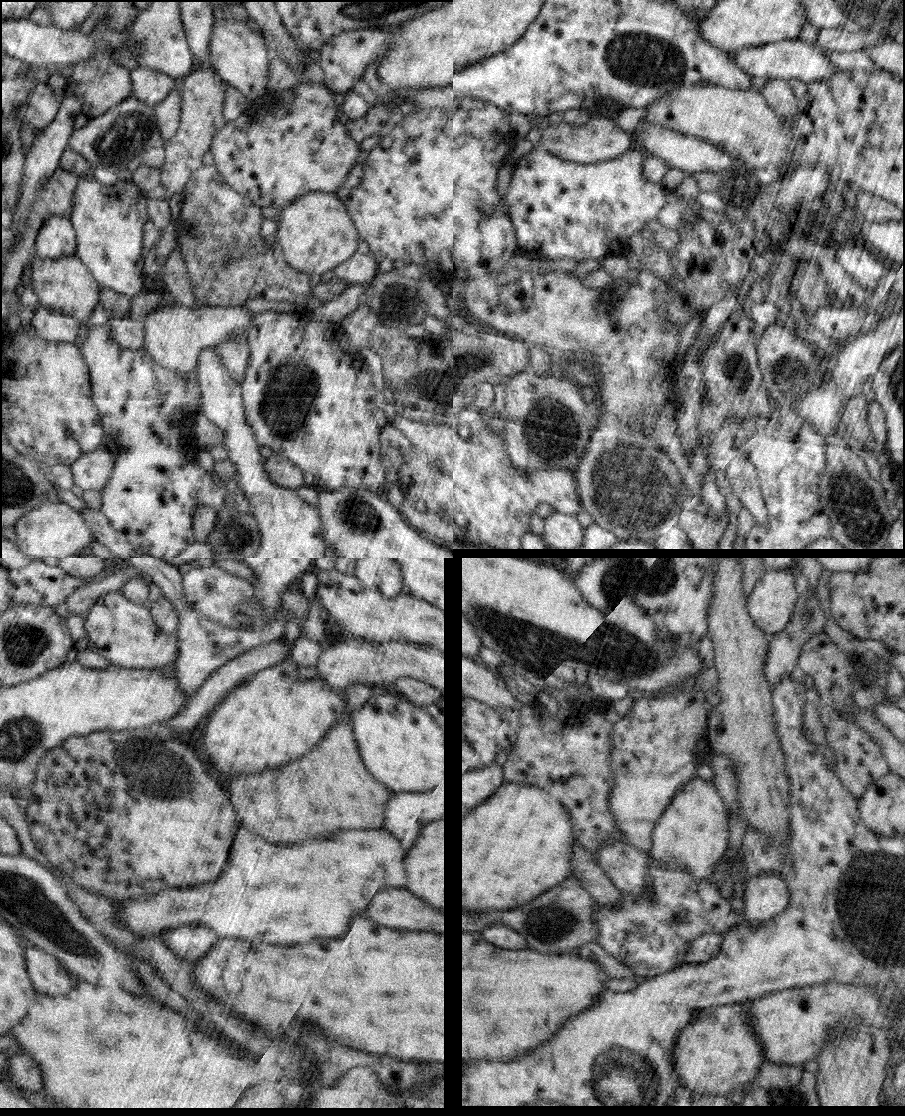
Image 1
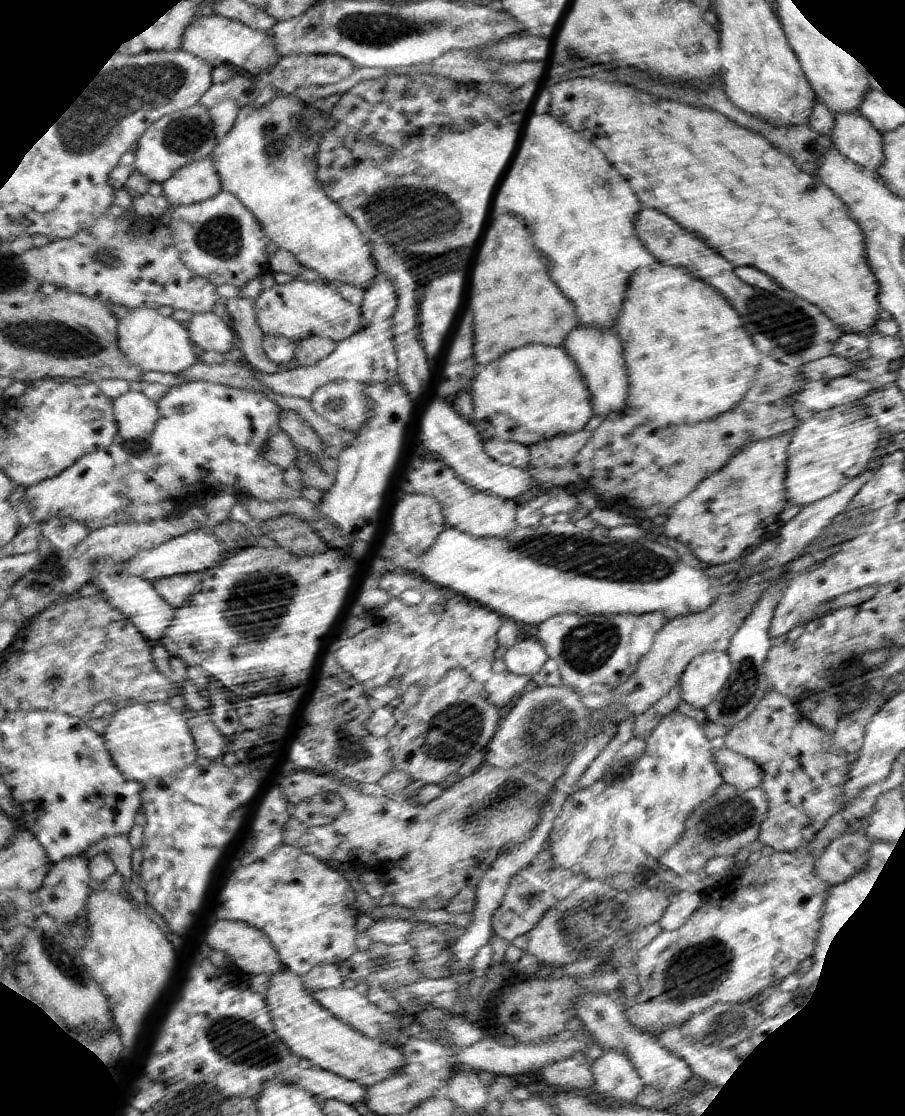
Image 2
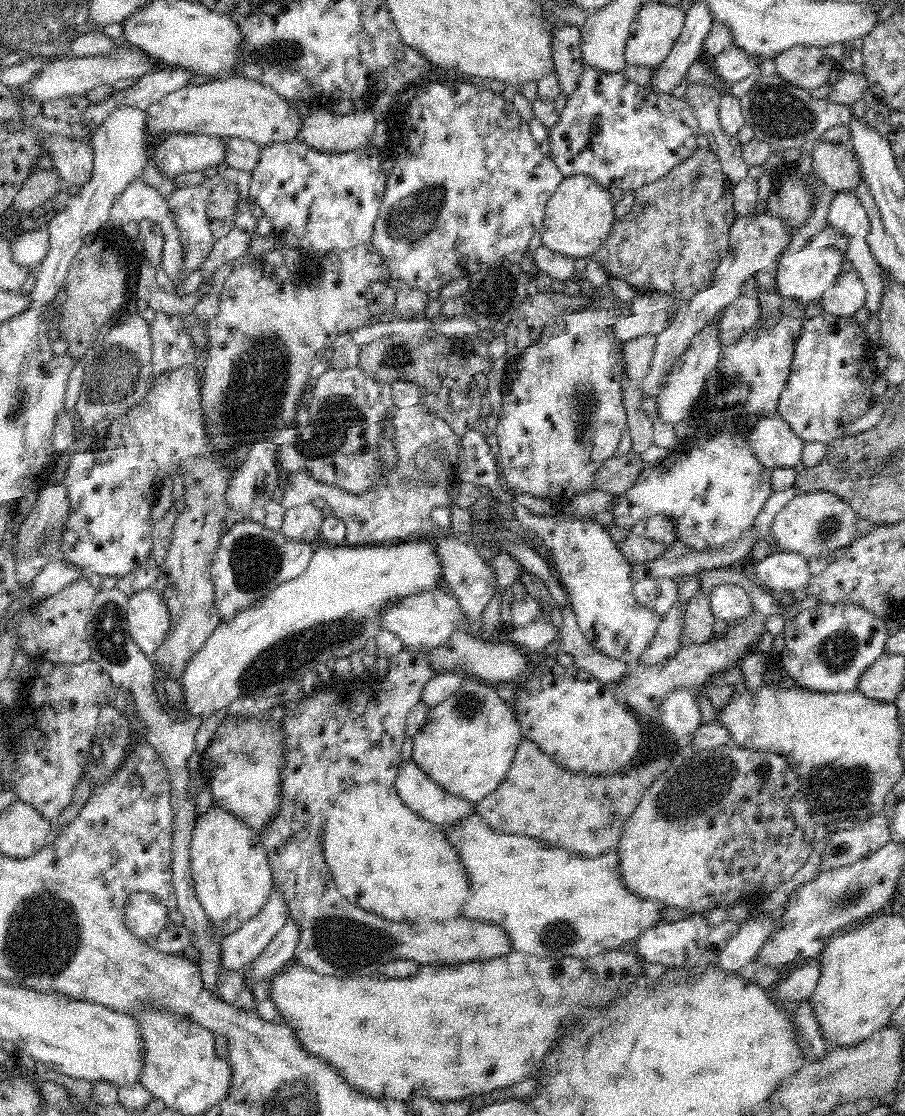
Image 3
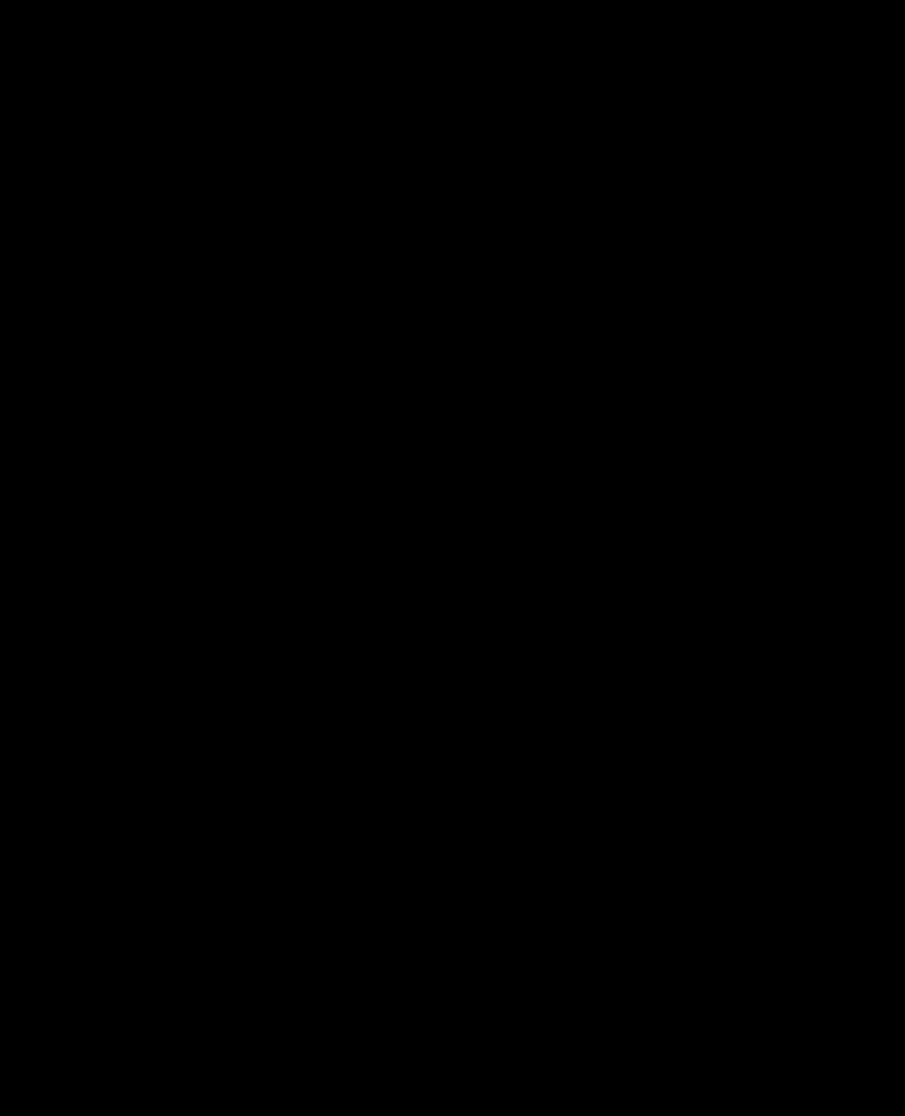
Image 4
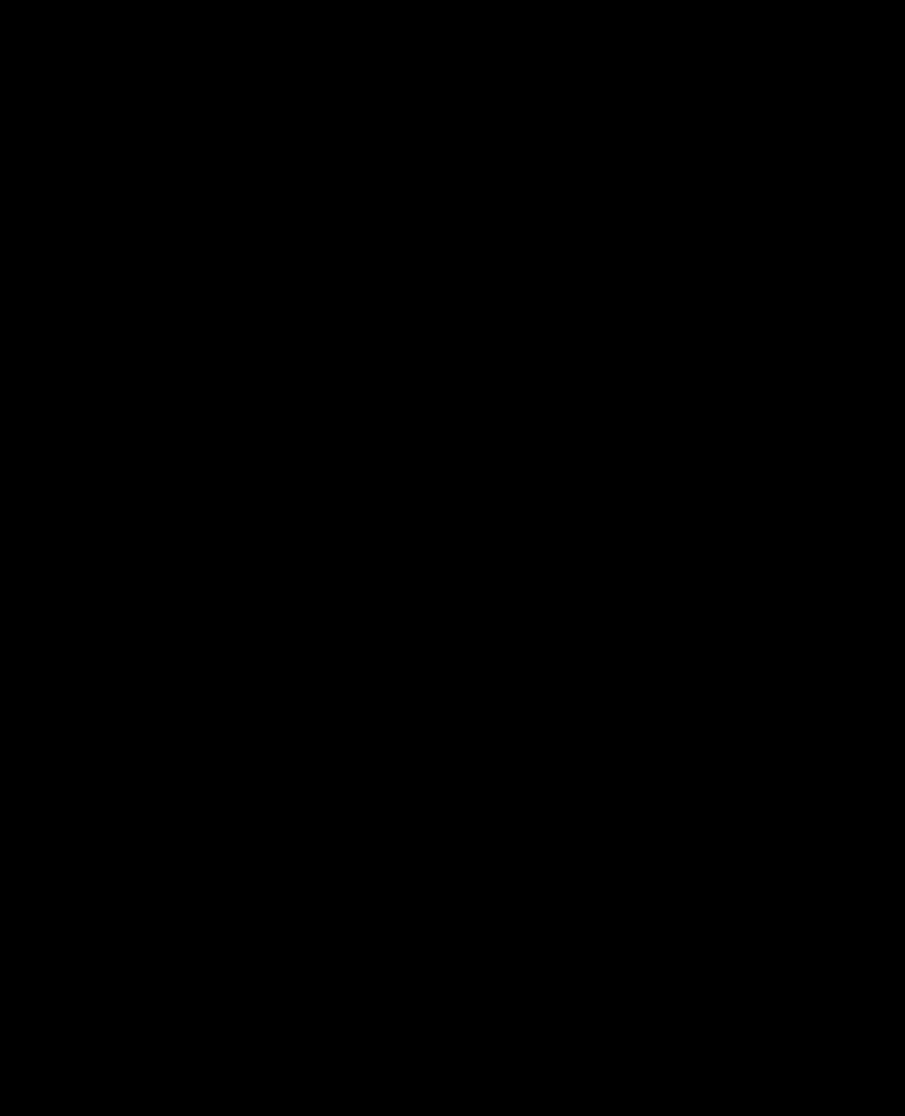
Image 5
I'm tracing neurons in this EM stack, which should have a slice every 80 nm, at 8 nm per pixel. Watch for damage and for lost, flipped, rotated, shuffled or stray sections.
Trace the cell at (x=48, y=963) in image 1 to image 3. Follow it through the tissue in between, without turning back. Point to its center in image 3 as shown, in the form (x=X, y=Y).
(x=800, y=984)

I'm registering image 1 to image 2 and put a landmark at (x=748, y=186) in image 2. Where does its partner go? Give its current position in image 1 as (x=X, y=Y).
(x=429, y=1010)

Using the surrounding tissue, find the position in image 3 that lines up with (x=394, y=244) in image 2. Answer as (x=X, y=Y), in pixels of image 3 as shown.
(x=697, y=752)

